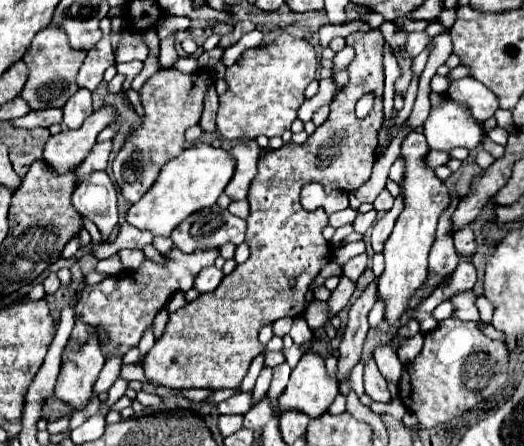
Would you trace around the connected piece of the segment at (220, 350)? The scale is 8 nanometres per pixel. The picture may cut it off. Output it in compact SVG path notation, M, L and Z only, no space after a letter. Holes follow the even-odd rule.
M380 29L372 31L356 31L346 37L346 43L356 49L356 57L348 65L350 83L342 91L338 91L336 99L330 103L328 119L308 137L304 145L286 143L280 149L266 151L260 155L258 161L258 175L254 177L248 203L250 215L246 219L245 242L250 247L250 259L238 265L230 275L222 279L222 283L212 291L204 293L198 299L190 301L182 309L170 313L166 329L160 339L156 339L154 347L142 359L142 369L148 381L154 385L162 385L168 389L190 389L190 387L206 387L206 389L226 389L238 387L256 355L264 351L262 343L258 341L258 331L262 325L272 323L280 317L298 317L304 311L304 295L308 291L310 281L322 271L322 267L330 261L332 249L328 241L322 237L322 229L328 225L328 215L324 209L306 211L300 205L300 191L306 183L322 183L326 193L334 189L352 189L356 191L370 179L372 165L376 161L376 141L378 129L382 125L382 91L384 91L384 37ZM372 91L376 95L374 109L364 117L358 119L354 115L356 101ZM290 279L296 279L296 285L290 287Z

